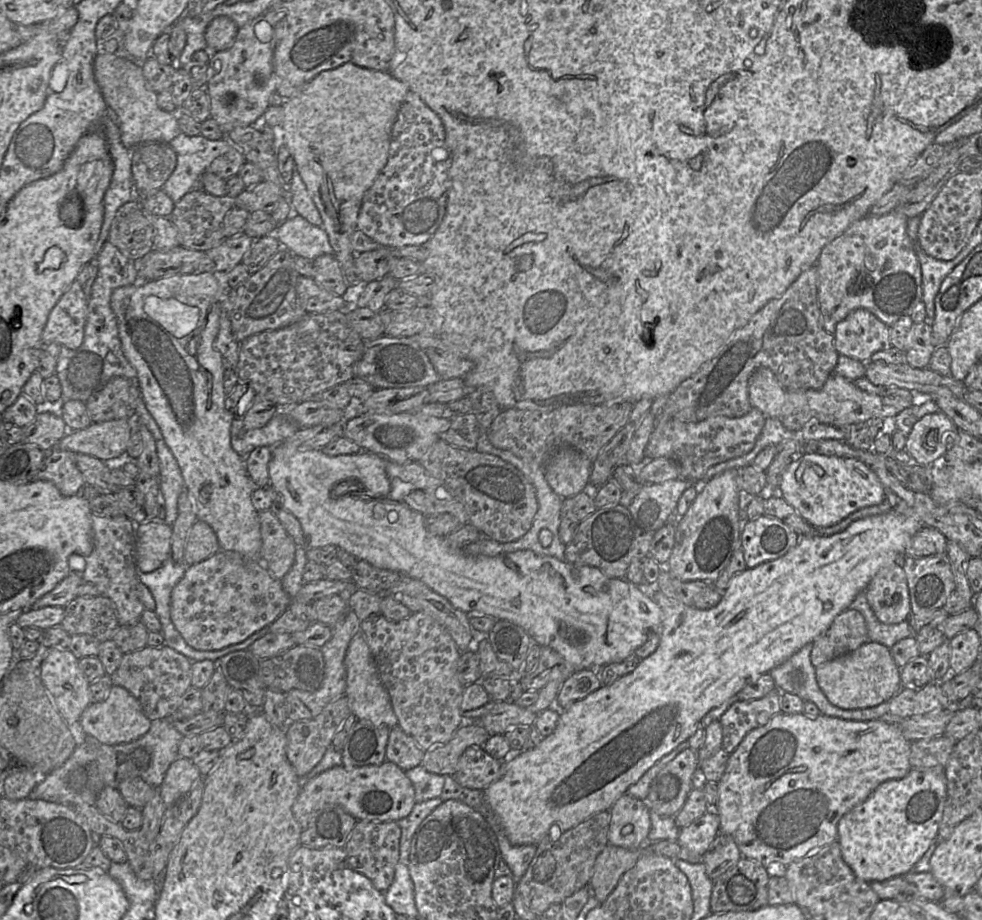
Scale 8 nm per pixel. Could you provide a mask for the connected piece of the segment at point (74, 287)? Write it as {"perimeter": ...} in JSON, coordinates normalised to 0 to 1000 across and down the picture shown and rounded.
{"perimeter":[[[77,303],[52,337],[43,370],[79,379],[86,370],[91,326]]]}

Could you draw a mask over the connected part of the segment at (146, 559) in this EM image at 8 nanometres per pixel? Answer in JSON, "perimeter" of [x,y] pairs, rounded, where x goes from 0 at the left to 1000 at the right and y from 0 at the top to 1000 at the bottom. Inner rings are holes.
{"perimeter":[[[161,567],[138,570],[138,616],[147,623],[161,618],[174,603],[173,571]]]}

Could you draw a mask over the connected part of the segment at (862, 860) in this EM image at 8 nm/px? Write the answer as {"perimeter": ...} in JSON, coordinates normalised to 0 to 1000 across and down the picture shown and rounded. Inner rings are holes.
{"perimeter":[[[962,833],[929,835],[920,846],[897,851],[853,893],[853,916],[858,935],[882,959],[925,949],[952,912],[962,871]]]}

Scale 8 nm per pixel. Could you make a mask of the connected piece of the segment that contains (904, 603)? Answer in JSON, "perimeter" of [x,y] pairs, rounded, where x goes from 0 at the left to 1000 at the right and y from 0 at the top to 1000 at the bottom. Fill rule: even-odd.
{"perimeter":[[[912,611],[892,623],[882,638],[882,650],[893,673],[900,678],[914,678],[928,667],[923,625]]]}

